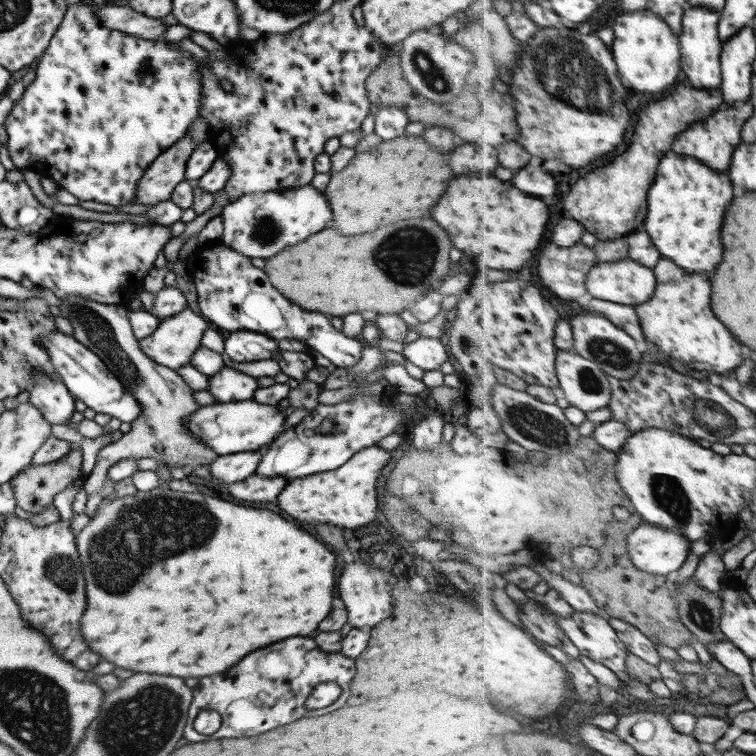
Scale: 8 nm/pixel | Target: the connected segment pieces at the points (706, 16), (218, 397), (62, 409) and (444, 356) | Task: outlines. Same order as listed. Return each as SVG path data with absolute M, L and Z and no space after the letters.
M689 6L682 22L680 42L682 46L682 71L688 77L691 86L697 89L716 90L722 86L722 54L724 41L719 36L719 23L722 14L705 8Z
M226 367L210 376L209 383L207 383L207 392L217 403L249 400L257 388L255 378Z
M43 371L33 375L31 387L27 388L28 402L31 402L43 418L51 424L68 424L73 409L74 398L59 381L47 377Z
M425 336L403 344L401 354L406 362L415 364L423 372L437 370L442 362L450 360L449 354L438 338L425 338Z

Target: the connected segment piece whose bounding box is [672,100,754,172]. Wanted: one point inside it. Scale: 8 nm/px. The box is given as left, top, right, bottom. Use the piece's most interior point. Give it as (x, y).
(713, 141)

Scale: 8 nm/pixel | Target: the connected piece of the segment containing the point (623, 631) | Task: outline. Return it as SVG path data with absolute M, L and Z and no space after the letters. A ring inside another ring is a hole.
M609 617L607 620L609 626L617 632L617 638L627 646L629 653L639 656L649 664L657 665L661 660L655 644L643 635L637 628L631 624L615 617Z

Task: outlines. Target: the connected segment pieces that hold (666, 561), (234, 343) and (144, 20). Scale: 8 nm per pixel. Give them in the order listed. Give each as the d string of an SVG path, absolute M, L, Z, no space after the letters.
M643 522L627 537L631 562L648 574L670 578L685 564L691 553L689 538Z
M235 330L223 340L223 352L237 363L271 359L273 350L277 350L275 339L251 330Z
M105 4L95 11L95 20L99 20L105 28L147 40L157 40L157 37L163 36L163 31L167 29L161 18L143 16L127 5Z

